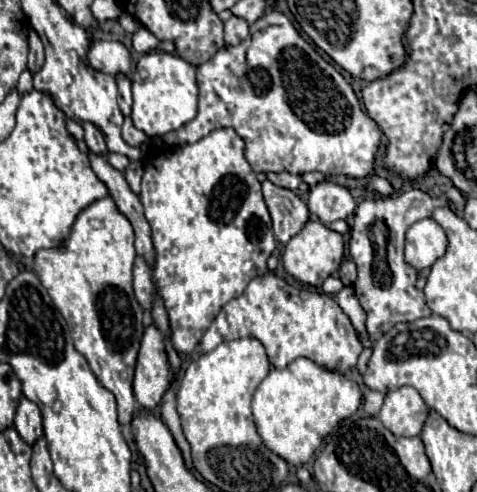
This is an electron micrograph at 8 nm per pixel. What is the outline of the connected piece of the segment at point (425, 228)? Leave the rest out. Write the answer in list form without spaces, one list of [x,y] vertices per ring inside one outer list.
[[[432,218],[418,220],[406,232],[404,260],[416,270],[430,268],[432,262],[436,262],[436,258],[444,254],[446,244],[448,244],[446,234],[436,220]]]

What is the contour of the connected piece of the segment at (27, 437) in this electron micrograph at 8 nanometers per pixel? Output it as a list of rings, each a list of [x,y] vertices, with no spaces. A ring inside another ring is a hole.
[[[22,398],[16,410],[16,418],[14,418],[14,426],[20,434],[20,438],[26,444],[34,444],[38,438],[44,436],[42,432],[42,416],[40,416],[40,408],[30,402],[28,398]]]

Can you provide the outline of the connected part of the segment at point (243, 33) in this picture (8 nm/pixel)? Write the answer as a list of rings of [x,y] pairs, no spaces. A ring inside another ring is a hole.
[[[230,16],[230,20],[224,24],[224,32],[226,32],[226,36],[224,36],[224,40],[226,40],[226,44],[240,44],[242,40],[246,40],[248,38],[248,22],[244,20],[244,18],[240,18],[240,16]]]

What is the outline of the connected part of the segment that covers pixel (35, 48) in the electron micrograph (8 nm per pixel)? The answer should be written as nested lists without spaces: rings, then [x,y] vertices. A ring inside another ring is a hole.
[[[34,30],[28,34],[28,70],[36,72],[44,64],[44,48],[40,44],[40,38]]]

